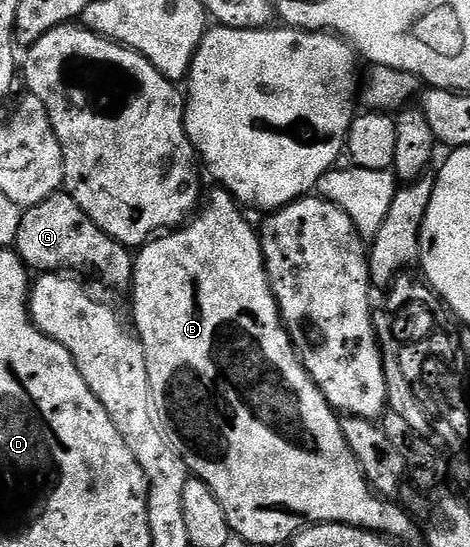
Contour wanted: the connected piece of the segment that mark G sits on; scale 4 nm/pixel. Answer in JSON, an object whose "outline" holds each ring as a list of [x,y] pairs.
{"outline":[[[65,191],[54,193],[23,212],[16,252],[27,270],[39,274],[51,271],[91,273],[94,277],[103,277],[110,285],[126,286],[131,284],[134,276],[131,250],[100,231],[100,227],[96,227],[96,223],[80,211],[80,203],[76,203],[76,199],[69,197]]]}

